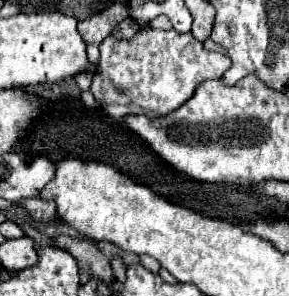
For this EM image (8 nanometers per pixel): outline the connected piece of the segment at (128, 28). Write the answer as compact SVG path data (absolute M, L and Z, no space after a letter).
M124 19L122 23L118 23L118 27L112 31L114 37L132 37L138 31L138 25L132 19Z

